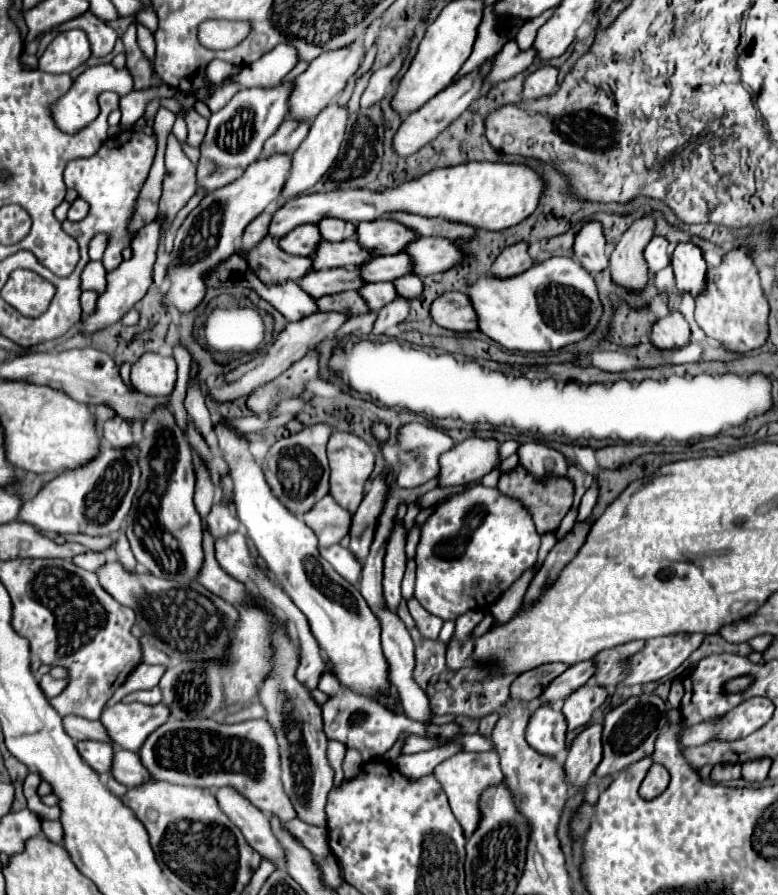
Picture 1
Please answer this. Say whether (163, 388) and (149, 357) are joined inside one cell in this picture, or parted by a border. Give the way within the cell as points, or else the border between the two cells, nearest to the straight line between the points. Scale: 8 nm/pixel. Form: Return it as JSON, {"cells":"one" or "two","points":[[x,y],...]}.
{"cells":"one","points":[[161,383]]}

